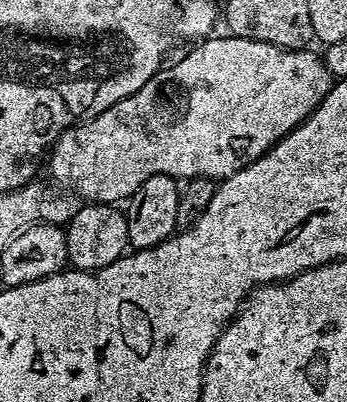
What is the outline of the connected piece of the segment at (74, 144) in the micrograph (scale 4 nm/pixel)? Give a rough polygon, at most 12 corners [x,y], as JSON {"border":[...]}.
{"border":[[209,37],[63,132],[58,188],[220,181],[327,97],[313,49]]}

